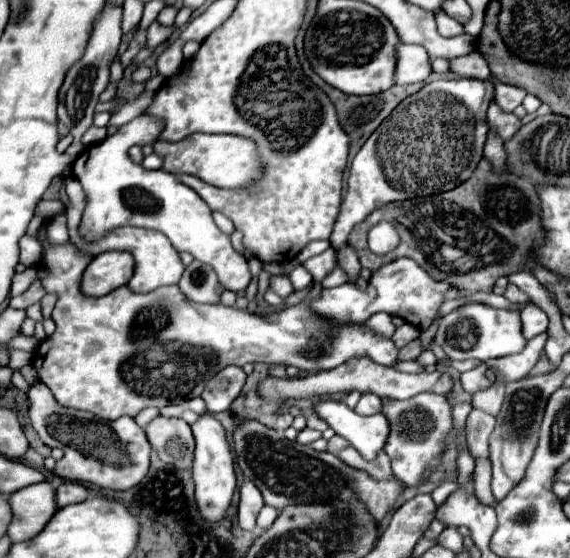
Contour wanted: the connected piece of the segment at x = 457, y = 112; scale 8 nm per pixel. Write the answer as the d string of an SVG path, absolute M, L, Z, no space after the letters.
M461 77L461 79L431 81L421 91L403 99L403 103L399 103L399 107L393 109L393 113L387 119L383 119L383 123L365 141L361 151L353 157L349 191L345 201L341 203L341 213L329 239L331 245L335 249L341 247L347 241L351 229L357 225L357 221L363 221L373 209L383 207L385 203L449 191L455 185L467 181L483 157L483 145L489 131L485 119L489 101L493 99L493 91L495 87L489 81Z

